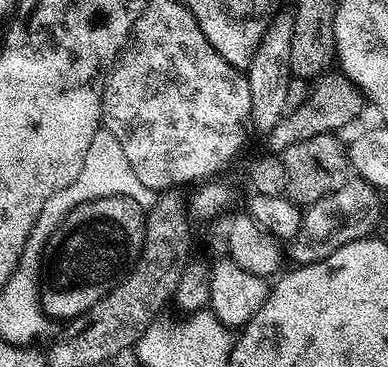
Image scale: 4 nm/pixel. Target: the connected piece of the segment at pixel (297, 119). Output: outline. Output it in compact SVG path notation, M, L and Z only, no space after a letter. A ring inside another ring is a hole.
M326 72L312 83L309 95L303 104L295 109L295 112L286 113L279 120L279 124L275 124L275 128L271 128L265 135L264 149L268 153L281 155L287 148L291 148L291 144L299 144L299 140L311 140L311 136L323 136L324 134L337 134L341 132L344 126L349 126L361 114L361 109L366 109L367 103L365 97L361 94L361 89L354 82L345 77L340 72Z

